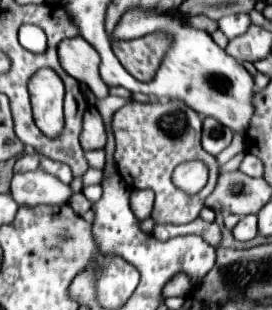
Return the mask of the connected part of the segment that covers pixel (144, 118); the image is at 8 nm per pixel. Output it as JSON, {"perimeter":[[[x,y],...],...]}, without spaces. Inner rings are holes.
{"perimeter":[[[132,101],[132,103],[126,103],[120,111],[116,111],[112,127],[114,127],[116,144],[116,151],[114,151],[116,167],[122,179],[132,189],[152,189],[156,193],[156,203],[152,211],[152,217],[156,219],[156,223],[180,225],[180,223],[190,223],[192,219],[196,219],[204,207],[206,197],[214,191],[218,171],[220,171],[216,157],[210,157],[200,145],[202,117],[178,101],[168,101],[168,103]],[[190,159],[200,159],[210,169],[206,187],[196,195],[188,195],[172,183],[174,167]]]}

